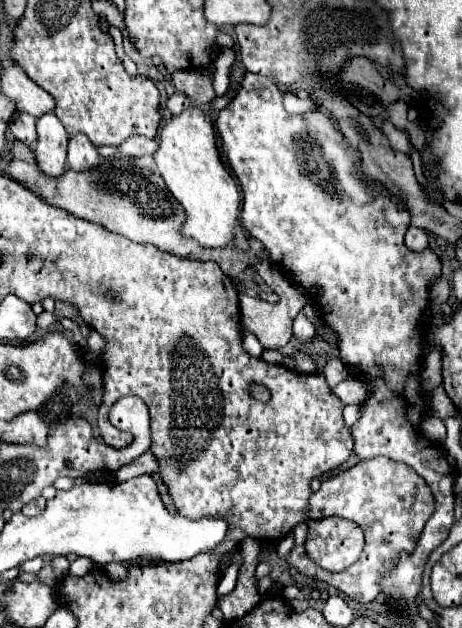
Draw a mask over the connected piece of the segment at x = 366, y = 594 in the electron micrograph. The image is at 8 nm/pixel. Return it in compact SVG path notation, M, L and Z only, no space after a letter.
M374 457L360 461L358 465L322 481L320 489L310 495L308 501L308 517L310 519L324 519L330 515L338 515L344 519L350 519L358 523L364 531L366 543L360 559L344 569L342 573L328 573L322 571L320 567L314 567L310 559L304 555L304 541L306 541L306 523L298 523L292 533L296 539L296 545L288 557L288 563L304 573L310 579L324 581L342 593L346 593L350 599L358 603L368 603L374 601L382 589L380 589L380 579L390 571L396 561L400 559L400 553L412 553L420 533L434 513L434 497L426 481L422 481L420 475L416 475L414 469L410 469L404 463L390 461L386 457Z

